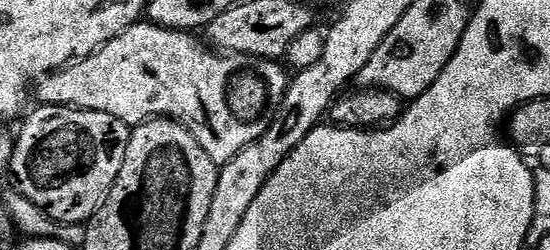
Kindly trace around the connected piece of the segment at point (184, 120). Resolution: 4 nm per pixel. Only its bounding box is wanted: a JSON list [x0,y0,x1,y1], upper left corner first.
[38,21,289,165]

